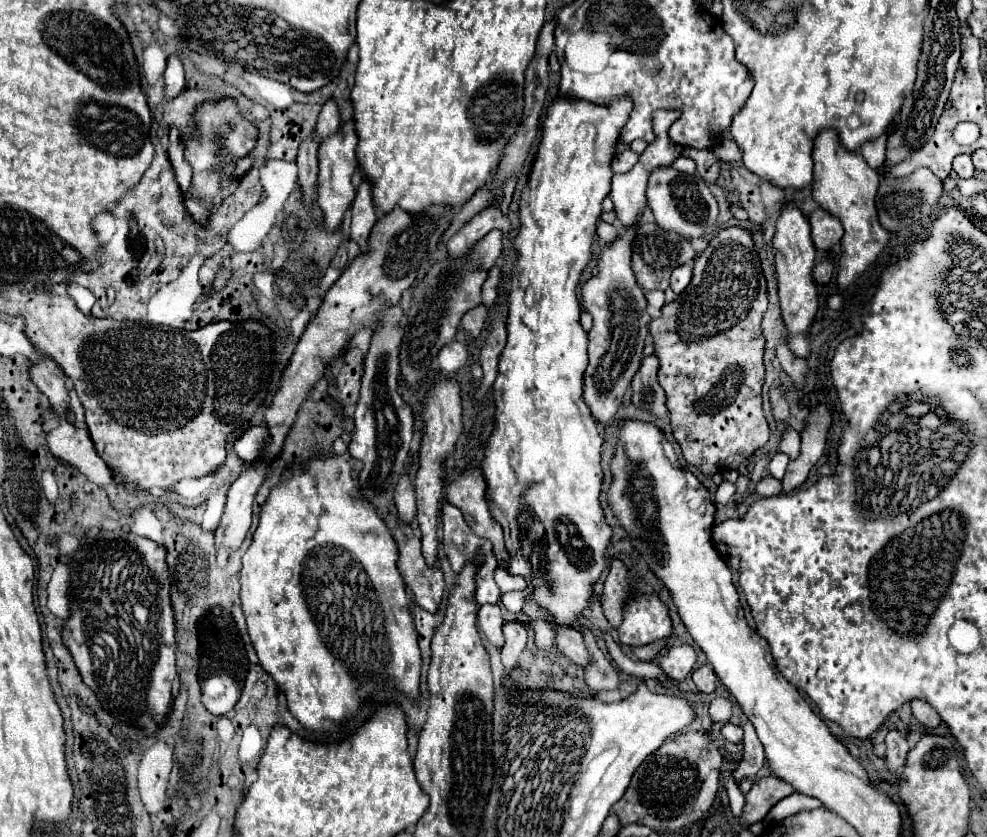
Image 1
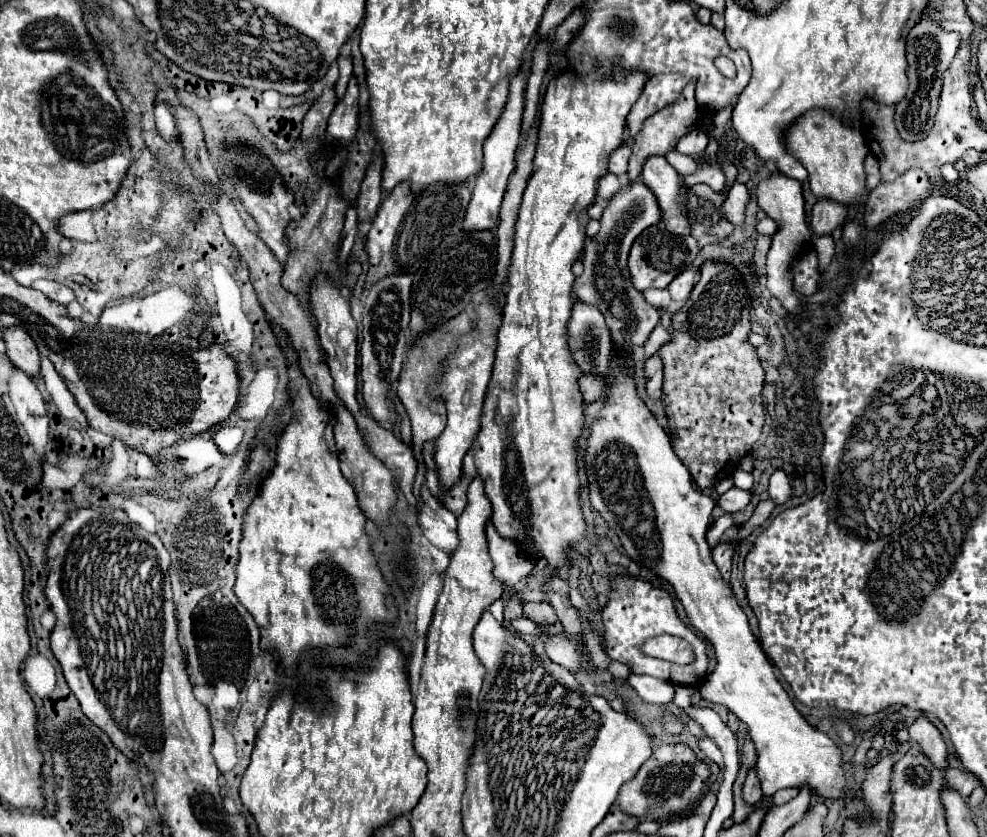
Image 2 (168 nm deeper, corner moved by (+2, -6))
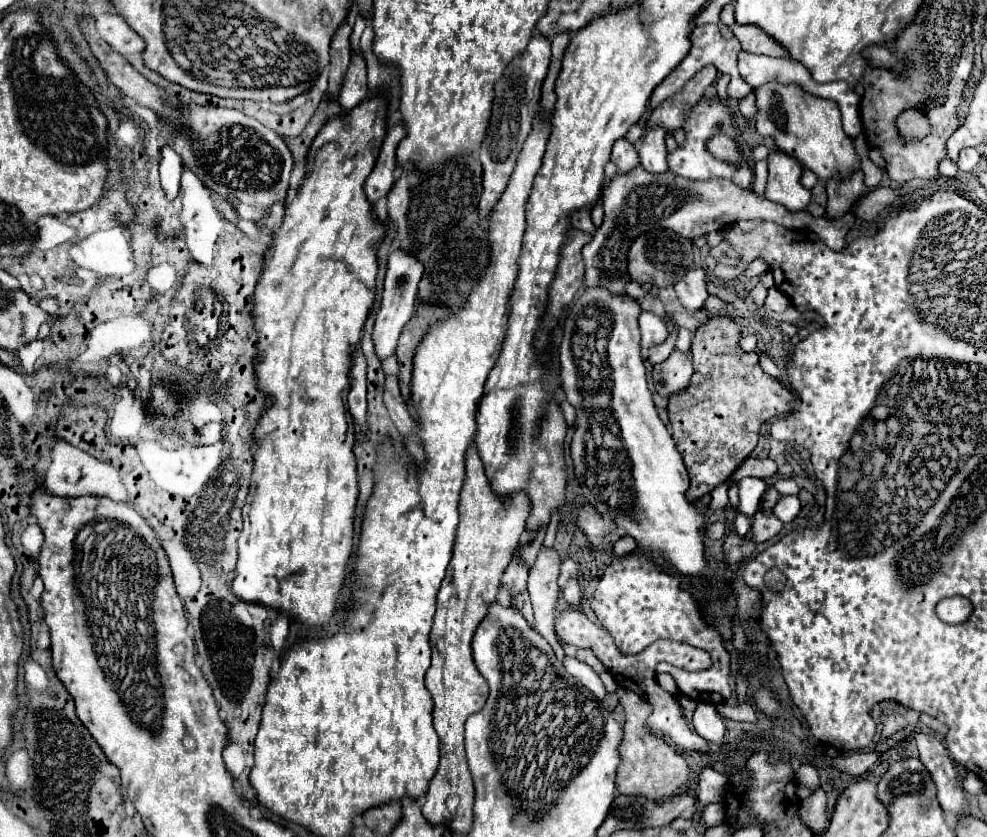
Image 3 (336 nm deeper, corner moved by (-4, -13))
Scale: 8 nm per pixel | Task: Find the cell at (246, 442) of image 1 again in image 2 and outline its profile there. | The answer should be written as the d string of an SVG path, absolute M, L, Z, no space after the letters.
M221 428L215 434L215 440L223 452L233 452L233 448L237 448L237 444L239 444L237 428Z

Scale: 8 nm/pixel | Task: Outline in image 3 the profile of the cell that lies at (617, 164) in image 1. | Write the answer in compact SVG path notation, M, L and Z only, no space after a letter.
M625 137L615 141L613 153L611 153L611 161L619 167L619 173L627 173L635 165L639 165L639 155L637 155L635 145L631 145Z

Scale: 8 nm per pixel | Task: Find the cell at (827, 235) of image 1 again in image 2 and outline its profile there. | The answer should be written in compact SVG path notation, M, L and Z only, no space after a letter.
M817 200L817 204L813 206L809 226L815 236L833 234L837 228L841 228L841 224L845 222L845 216L847 216L845 206L833 200Z

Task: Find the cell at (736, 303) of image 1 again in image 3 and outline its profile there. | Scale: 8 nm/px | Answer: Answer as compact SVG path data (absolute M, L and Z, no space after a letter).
M711 317L693 337L691 359L695 371L687 391L669 397L669 423L677 451L691 477L687 501L693 503L735 473L755 449L759 429L767 419L783 417L795 407L795 395L767 375L759 365L759 355L745 353L739 347L739 339L739 325L727 317Z

